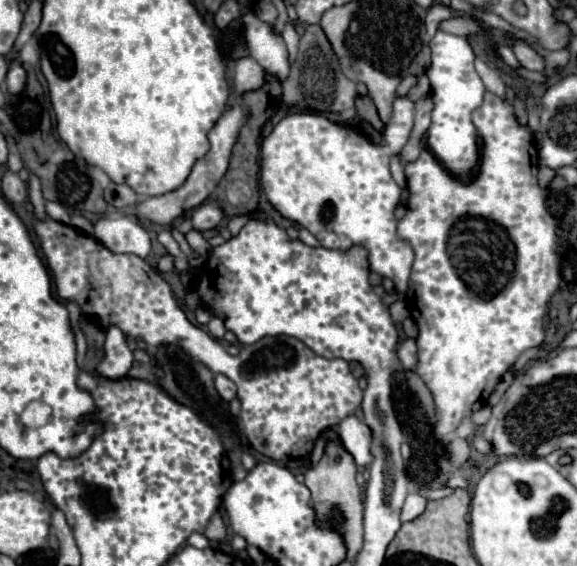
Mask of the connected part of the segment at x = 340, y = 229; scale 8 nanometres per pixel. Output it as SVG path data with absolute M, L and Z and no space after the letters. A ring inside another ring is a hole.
M400 97L394 101L394 113L392 113L392 125L386 125L386 131L382 133L380 143L372 143L364 133L356 131L348 125L336 125L328 121L324 115L314 113L292 113L284 117L274 131L262 139L260 145L260 157L262 157L262 169L260 169L260 185L270 201L270 205L286 219L298 223L300 227L308 229L322 247L326 249L338 249L348 251L350 247L364 247L368 251L368 265L372 273L378 273L380 277L386 277L394 283L396 293L402 297L408 289L408 277L414 261L412 247L398 239L396 235L396 217L394 209L400 201L402 189L396 185L396 181L390 175L390 155L396 155L406 145L412 125L414 125L414 97Z

